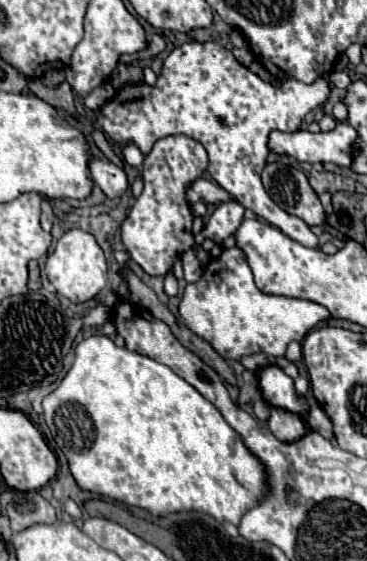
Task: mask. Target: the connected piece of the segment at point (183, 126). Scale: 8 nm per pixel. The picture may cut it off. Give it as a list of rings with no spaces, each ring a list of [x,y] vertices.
[[[188,42],[168,54],[154,88],[146,84],[126,86],[96,114],[108,138],[120,146],[134,142],[144,156],[164,136],[184,134],[198,140],[208,152],[210,176],[238,204],[278,226],[294,242],[306,248],[318,248],[318,238],[310,226],[272,202],[260,182],[260,174],[270,154],[266,146],[268,132],[276,128],[284,132],[298,130],[302,118],[318,108],[328,94],[328,74],[320,76],[314,84],[290,80],[272,86],[242,66],[224,46],[216,42]]]

